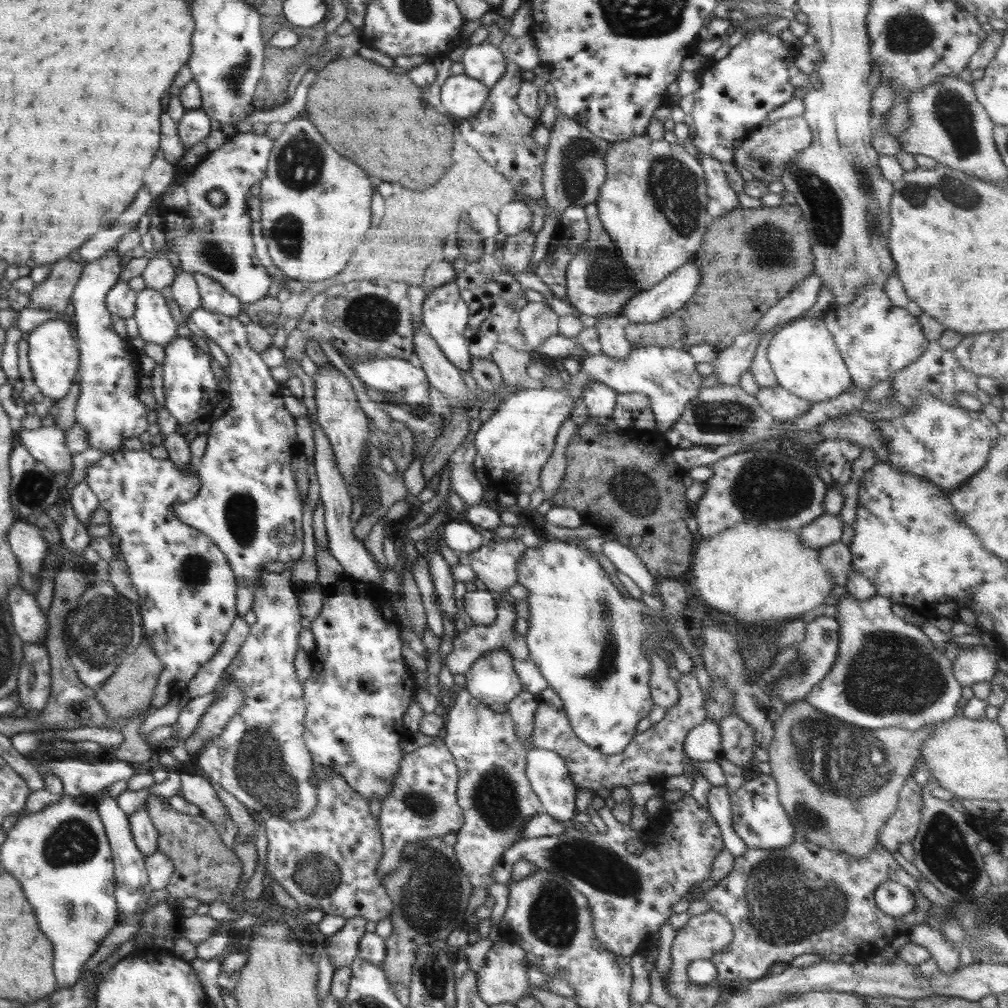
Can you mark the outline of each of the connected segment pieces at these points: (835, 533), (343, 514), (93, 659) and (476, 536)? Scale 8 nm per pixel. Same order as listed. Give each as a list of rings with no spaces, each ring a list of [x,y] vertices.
[[[823,514],[798,529],[798,538],[812,550],[820,550],[842,538],[843,524],[836,514]]]
[[[316,420],[312,422],[311,426],[314,432],[314,462],[318,484],[320,485],[320,500],[325,508],[325,529],[328,548],[330,549],[329,553],[338,560],[345,576],[367,582],[379,582],[380,578],[382,578],[381,572],[378,571],[376,562],[370,557],[371,553],[366,550],[363,541],[352,534],[352,529],[355,526],[355,523],[350,519],[352,499],[350,498],[349,488],[347,488],[347,484],[344,482],[344,477],[342,477],[338,467],[336,467],[336,457],[334,457],[332,445],[330,445],[326,433],[320,429],[320,425]]]
[[[99,581],[87,588],[64,621],[62,640],[78,678],[92,691],[98,691],[114,670],[132,654],[145,636],[139,605],[130,602],[110,582]]]
[[[449,520],[443,531],[444,542],[460,554],[468,553],[482,546],[483,536],[468,520]]]

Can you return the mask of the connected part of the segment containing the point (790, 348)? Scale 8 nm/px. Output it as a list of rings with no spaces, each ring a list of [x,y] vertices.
[[[822,317],[796,319],[778,330],[766,354],[778,384],[812,404],[834,398],[850,388],[852,378]]]

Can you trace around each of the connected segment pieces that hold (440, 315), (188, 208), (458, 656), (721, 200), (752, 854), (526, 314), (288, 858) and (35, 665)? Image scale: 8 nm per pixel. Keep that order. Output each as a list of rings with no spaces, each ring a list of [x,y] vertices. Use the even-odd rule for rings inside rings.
[[[456,280],[446,282],[443,286],[438,286],[428,292],[422,305],[422,324],[434,338],[437,346],[444,352],[444,355],[456,369],[460,372],[472,374],[471,355],[465,344],[464,329],[466,329],[466,321],[468,318],[469,308],[466,302],[460,296],[460,289]]]
[[[253,131],[237,132],[233,137],[227,137],[222,146],[209,152],[184,175],[175,175],[175,179],[167,186],[164,197],[156,207],[162,217],[164,236],[169,245],[169,256],[173,258],[176,266],[181,267],[184,272],[189,274],[199,273],[216,280],[226,291],[237,296],[242,304],[256,302],[266,297],[270,286],[272,286],[271,277],[255,252],[251,236],[253,221],[249,216],[245,198],[248,196],[250,188],[264,178],[273,146],[274,140],[266,134],[255,134]],[[216,189],[222,189],[227,200],[223,206],[218,208],[212,207],[206,201],[208,191]]]
[[[500,592],[501,598],[496,599],[497,604],[497,618],[488,625],[476,625],[474,624],[466,632],[460,633],[455,636],[453,640],[453,650],[446,657],[446,668],[450,670],[452,676],[466,676],[466,673],[474,661],[479,658],[484,652],[488,650],[494,650],[494,648],[506,648],[513,658],[526,659],[529,656],[529,650],[526,644],[525,635],[520,635],[514,631],[514,620],[516,620],[516,614],[512,606],[513,597],[507,592]]]
[[[700,151],[697,159],[706,178],[708,194],[707,206],[705,207],[706,214],[713,220],[717,220],[740,206],[738,193],[732,190],[727,180],[724,164],[717,158]]]
[[[795,833],[795,839],[792,840],[792,843],[786,845],[786,847],[780,847],[779,849],[759,849],[757,851],[748,849],[744,854],[736,855],[732,870],[729,872],[727,877],[718,881],[712,890],[704,891],[700,896],[696,896],[696,894],[691,894],[689,892],[684,894],[684,897],[688,899],[689,902],[696,899],[708,902],[710,910],[723,914],[731,922],[734,928],[732,942],[709,959],[717,971],[716,980],[714,980],[715,982],[722,982],[722,980],[724,980],[725,982],[732,983],[738,980],[744,984],[764,977],[770,967],[779,968],[784,964],[790,964],[793,958],[796,958],[796,956],[801,958],[804,954],[819,954],[827,959],[837,959],[843,954],[853,954],[858,956],[860,959],[866,959],[870,956],[874,956],[874,954],[880,954],[886,946],[891,946],[892,941],[895,938],[898,938],[898,936],[904,936],[913,926],[926,922],[928,915],[932,913],[930,907],[936,905],[934,902],[931,902],[928,898],[924,897],[918,888],[918,882],[914,876],[904,870],[898,864],[896,859],[893,858],[893,854],[880,843],[878,843],[878,845],[876,845],[876,847],[874,847],[874,849],[872,849],[865,857],[852,857],[852,855],[848,855],[848,853],[840,853],[832,851],[828,849],[828,847],[818,846],[815,842],[807,839],[806,835],[798,833]],[[882,882],[898,882],[904,884],[904,886],[910,890],[910,894],[912,894],[914,898],[914,907],[912,907],[910,913],[894,917],[882,912],[882,910],[878,908],[878,905],[876,905],[876,901],[874,900],[874,890],[876,890],[878,884],[882,884]]]
[[[528,301],[519,314],[522,339],[528,352],[541,357],[544,342],[558,334],[560,316],[544,301]]]
[[[319,764],[316,776],[319,785],[316,787],[316,808],[306,821],[290,823],[277,816],[264,817],[268,838],[267,872],[296,900],[303,911],[308,908],[320,909],[326,915],[340,915],[346,917],[346,920],[355,916],[366,917],[374,922],[389,918],[393,913],[394,903],[376,878],[378,861],[383,855],[383,842],[378,821],[370,816],[369,801],[352,790],[340,774],[328,766]]]
[[[44,641],[24,643],[18,690],[23,709],[42,711],[51,694],[51,664]]]

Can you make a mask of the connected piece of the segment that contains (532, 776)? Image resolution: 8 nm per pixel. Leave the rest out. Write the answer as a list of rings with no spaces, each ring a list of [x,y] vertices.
[[[533,748],[527,752],[526,761],[525,775],[541,802],[542,811],[559,822],[568,821],[575,817],[577,790],[564,760],[552,750]]]

